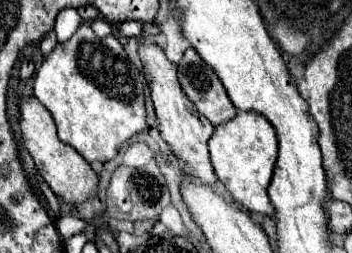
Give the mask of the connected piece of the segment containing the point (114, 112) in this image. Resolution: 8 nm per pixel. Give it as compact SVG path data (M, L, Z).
M82 23L66 43L56 45L56 49L42 61L42 67L34 77L34 97L50 111L58 127L58 137L74 147L88 163L112 161L130 137L146 129L144 75L140 75L130 63L124 47L114 35L98 39L90 29L90 23Z

